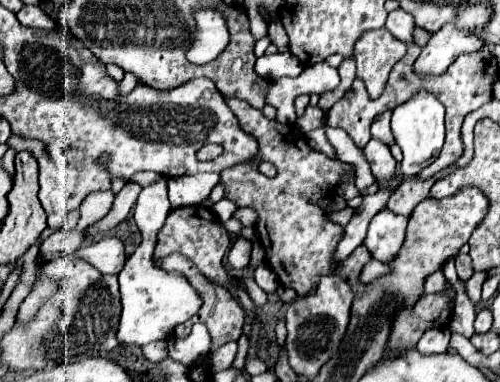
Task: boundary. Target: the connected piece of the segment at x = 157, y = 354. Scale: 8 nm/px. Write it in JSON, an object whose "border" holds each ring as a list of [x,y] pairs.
{"border":[[[161,340],[161,342],[153,342],[153,344],[145,344],[143,352],[145,352],[145,358],[149,358],[153,362],[165,360],[165,356],[167,356],[167,342]]]}

